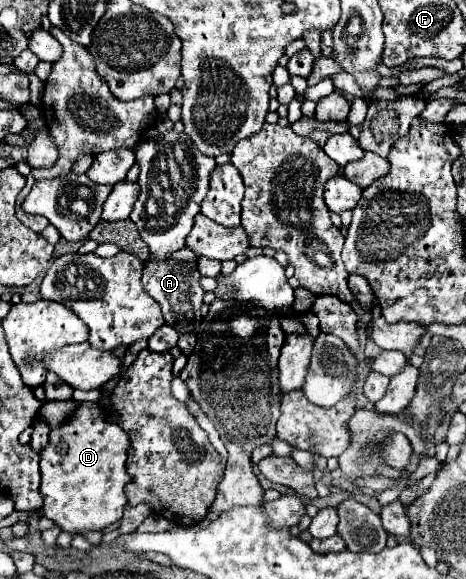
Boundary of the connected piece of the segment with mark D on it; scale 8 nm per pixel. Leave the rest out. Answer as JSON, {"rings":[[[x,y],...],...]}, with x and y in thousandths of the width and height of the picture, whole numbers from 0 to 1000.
{"rings":[[[176,694],[137,732],[107,743],[107,760],[86,781],[86,853],[94,860],[86,884],[150,922],[219,915],[253,902],[270,874],[266,839],[279,832],[266,808],[275,774],[270,746],[232,729],[210,698]]]}

